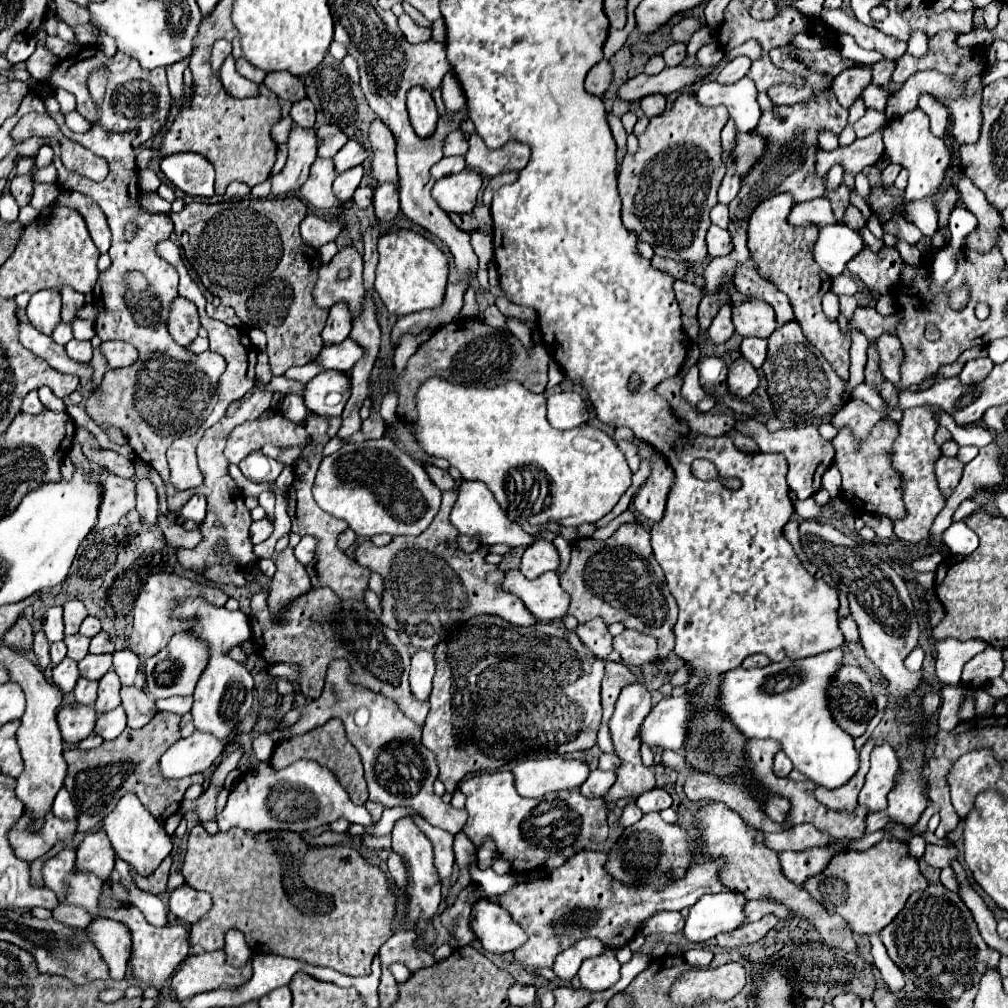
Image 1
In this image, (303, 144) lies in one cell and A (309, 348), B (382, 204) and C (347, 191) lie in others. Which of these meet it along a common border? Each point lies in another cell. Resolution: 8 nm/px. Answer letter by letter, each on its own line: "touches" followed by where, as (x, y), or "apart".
A: touches (278, 196)
B: apart
C: apart

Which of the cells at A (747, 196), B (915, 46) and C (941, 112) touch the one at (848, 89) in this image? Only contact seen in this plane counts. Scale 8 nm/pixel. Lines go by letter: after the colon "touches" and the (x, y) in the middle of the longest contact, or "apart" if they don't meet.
A: touches (838, 100)
B: apart
C: apart

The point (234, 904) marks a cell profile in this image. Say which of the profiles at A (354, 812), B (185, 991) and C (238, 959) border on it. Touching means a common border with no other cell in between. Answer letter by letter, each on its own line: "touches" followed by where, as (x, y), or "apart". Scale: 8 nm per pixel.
A: touches (273, 831)
B: touches (210, 950)
C: touches (242, 935)

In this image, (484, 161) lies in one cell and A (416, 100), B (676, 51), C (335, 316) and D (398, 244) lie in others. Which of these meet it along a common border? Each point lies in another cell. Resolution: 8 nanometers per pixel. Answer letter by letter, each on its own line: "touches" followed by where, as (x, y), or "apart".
A: apart
B: apart
C: apart
D: apart

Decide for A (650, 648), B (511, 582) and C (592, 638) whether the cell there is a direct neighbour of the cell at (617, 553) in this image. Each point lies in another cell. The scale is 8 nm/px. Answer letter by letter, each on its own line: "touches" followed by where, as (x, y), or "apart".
A: touches (648, 635)
B: touches (566, 593)
C: touches (594, 618)

